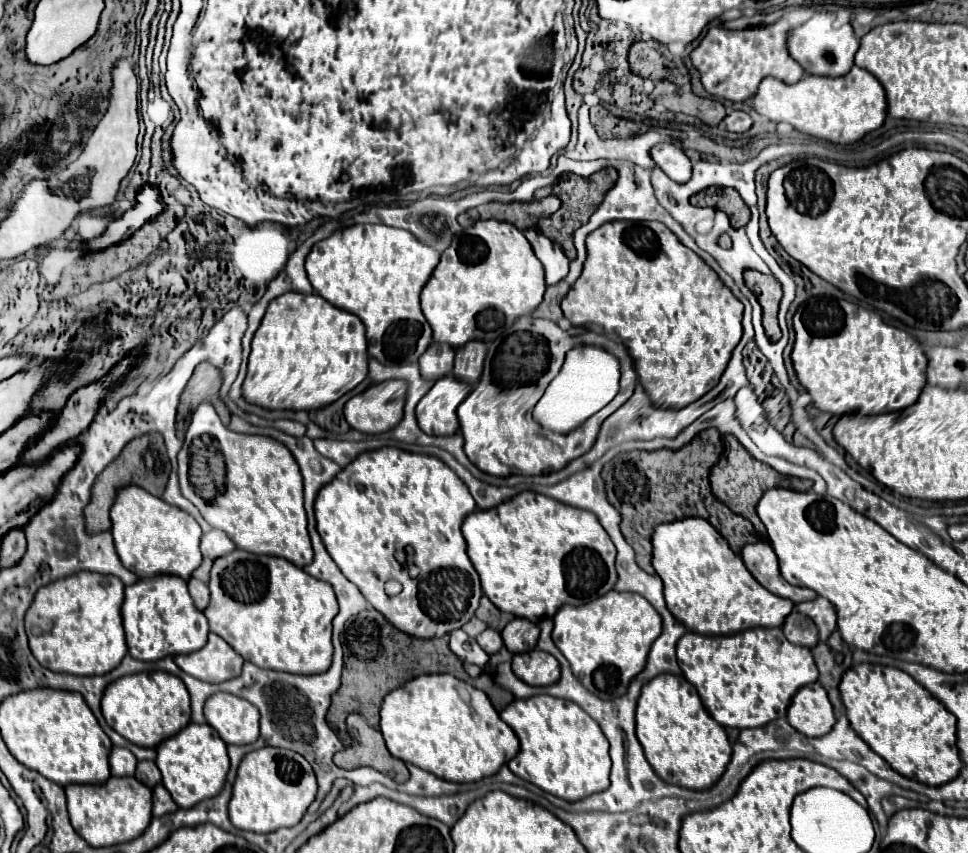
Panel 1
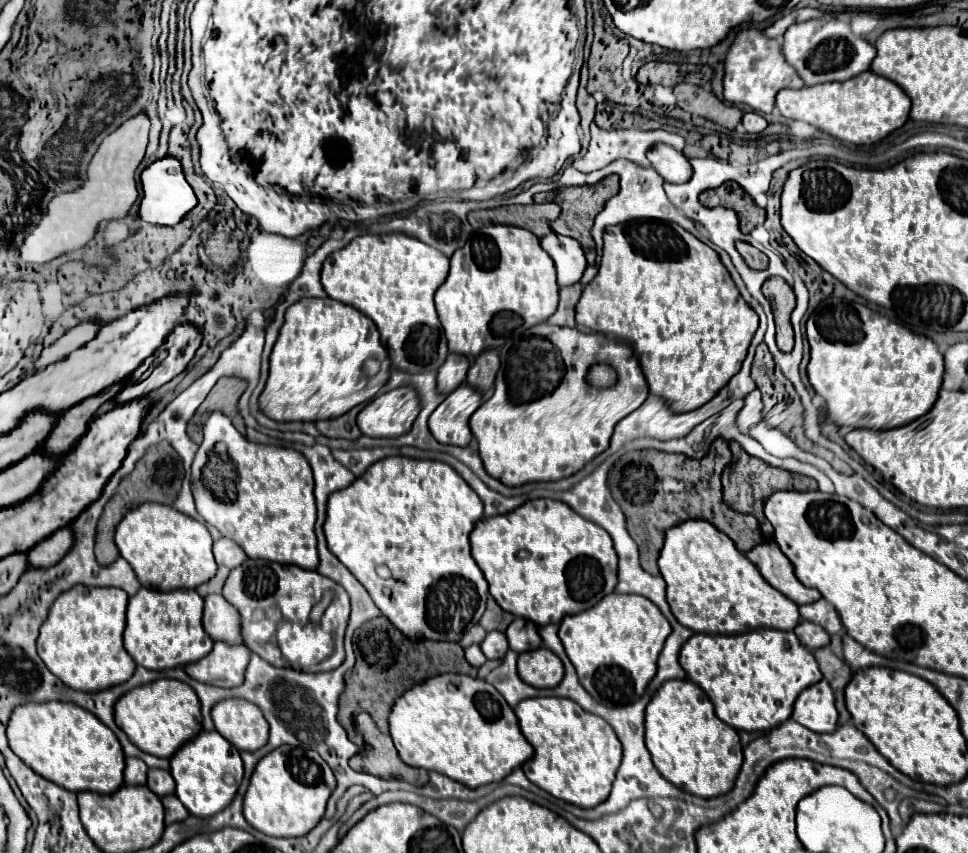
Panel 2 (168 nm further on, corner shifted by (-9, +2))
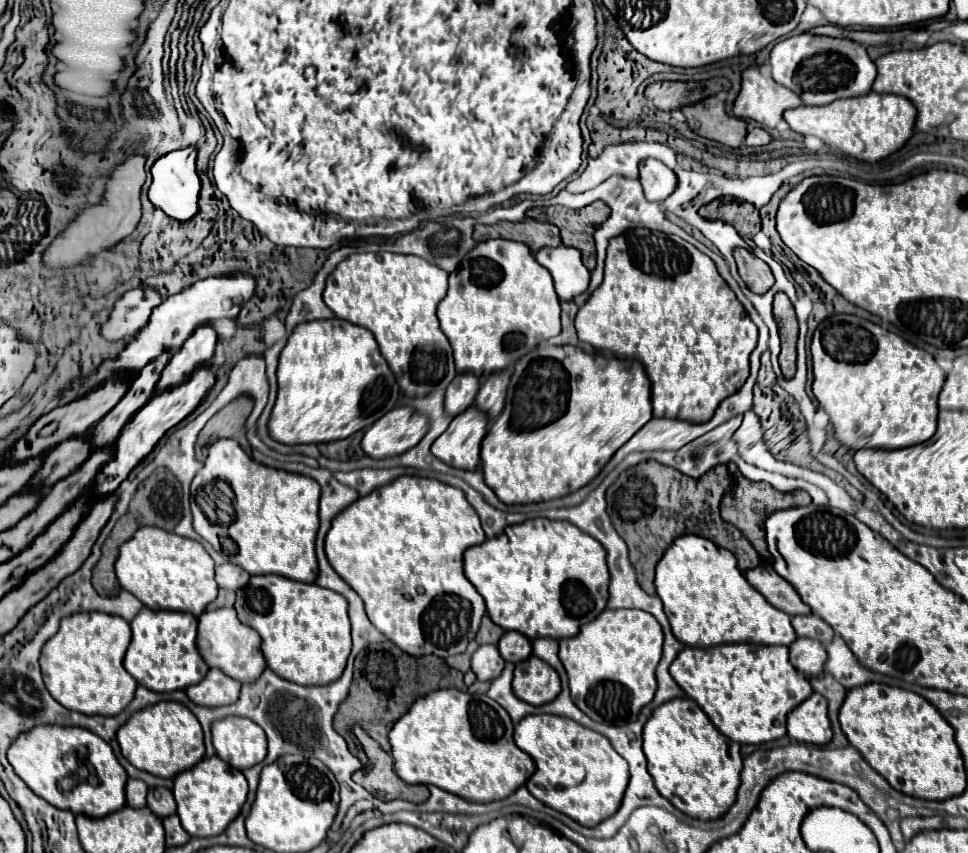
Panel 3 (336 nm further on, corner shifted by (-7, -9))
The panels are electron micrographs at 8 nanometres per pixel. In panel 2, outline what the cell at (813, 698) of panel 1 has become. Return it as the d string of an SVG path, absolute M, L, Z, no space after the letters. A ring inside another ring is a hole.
M820 680L814 686L802 690L794 702L792 718L810 728L812 732L834 732L838 722L838 712L834 706L832 688L828 688L826 680Z

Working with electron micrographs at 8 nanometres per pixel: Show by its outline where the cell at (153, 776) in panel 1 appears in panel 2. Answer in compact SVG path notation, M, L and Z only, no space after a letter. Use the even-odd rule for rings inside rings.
M148 770L148 788L156 792L156 796L168 796L174 792L176 784L168 770Z

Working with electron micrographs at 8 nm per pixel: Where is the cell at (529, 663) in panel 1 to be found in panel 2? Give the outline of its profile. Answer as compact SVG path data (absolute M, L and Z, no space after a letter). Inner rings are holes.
M536 648L518 654L518 674L534 688L554 688L564 678L564 666L548 648Z

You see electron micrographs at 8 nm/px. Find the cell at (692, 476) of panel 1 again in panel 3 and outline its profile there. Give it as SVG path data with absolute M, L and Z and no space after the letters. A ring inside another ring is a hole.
M642 461L624 473L608 487L606 501L608 501L608 515L618 531L618 535L626 541L630 551L630 561L634 563L638 583L646 589L646 593L654 595L654 567L670 547L670 543L684 535L694 533L706 539L712 539L716 545L732 551L738 559L740 571L748 571L760 565L760 555L750 545L750 541L730 527L730 523L722 521L720 517L720 499L730 485L726 465L712 467L700 479L690 479L688 475L680 473L674 467L666 467L658 461Z

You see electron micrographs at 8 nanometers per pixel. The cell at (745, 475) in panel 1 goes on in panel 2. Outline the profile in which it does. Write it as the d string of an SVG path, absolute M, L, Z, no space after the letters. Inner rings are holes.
M730 442L732 450L732 462L722 474L722 486L724 486L724 502L732 508L736 508L742 514L752 514L762 528L762 534L766 538L772 536L772 526L766 522L764 516L764 502L778 490L816 490L818 484L812 478L796 476L792 472L780 472L780 468L768 468L762 460L752 460L752 456L744 456L744 450L736 442Z

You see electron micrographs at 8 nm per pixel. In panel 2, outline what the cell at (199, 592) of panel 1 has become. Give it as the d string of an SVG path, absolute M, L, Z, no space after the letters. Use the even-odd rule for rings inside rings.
M210 594L204 598L202 626L214 642L244 644L242 628L240 628L240 614L220 594Z

